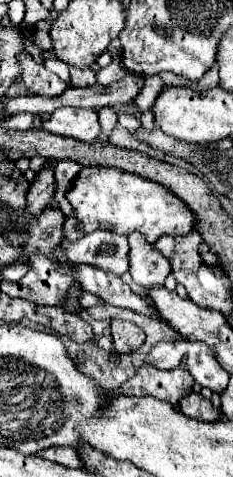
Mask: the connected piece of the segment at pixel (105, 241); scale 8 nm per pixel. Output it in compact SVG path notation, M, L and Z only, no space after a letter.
M92 231L78 241L64 241L62 251L70 265L94 265L114 275L128 271L128 239L112 231Z

